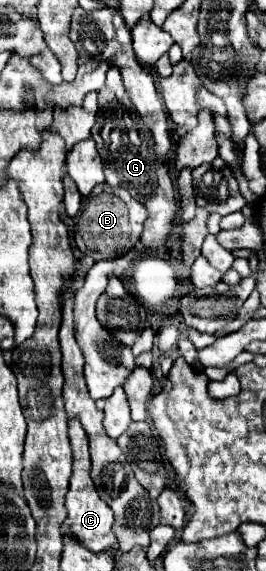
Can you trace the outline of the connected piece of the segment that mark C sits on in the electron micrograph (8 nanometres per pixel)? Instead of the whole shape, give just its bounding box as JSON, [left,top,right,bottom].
[61,419,117,553]

